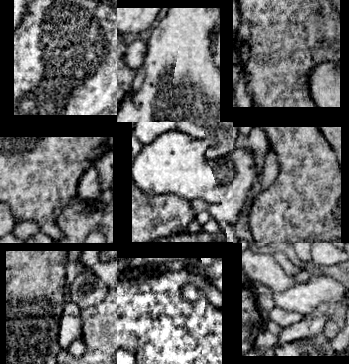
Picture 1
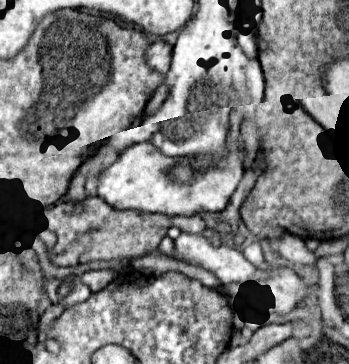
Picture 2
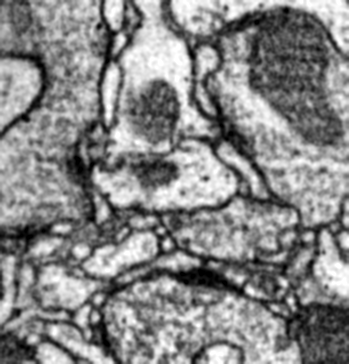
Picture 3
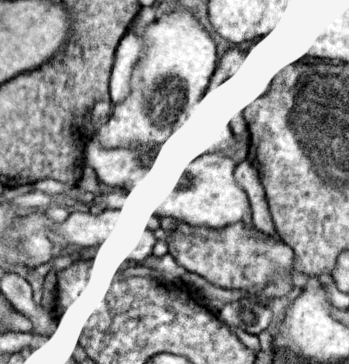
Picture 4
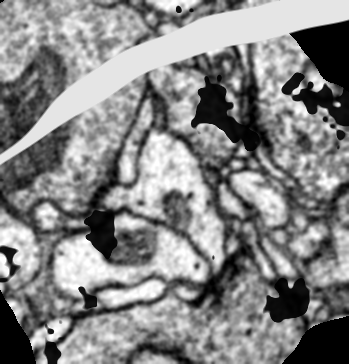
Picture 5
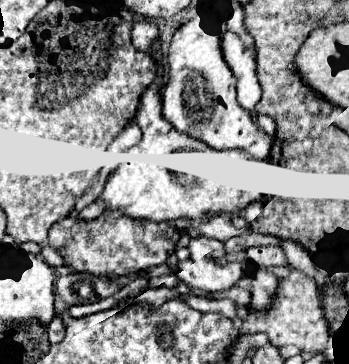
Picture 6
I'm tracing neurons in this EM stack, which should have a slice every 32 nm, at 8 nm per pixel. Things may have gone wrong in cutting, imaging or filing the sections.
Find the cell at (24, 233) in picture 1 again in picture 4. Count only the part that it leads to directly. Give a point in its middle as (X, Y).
(309, 323)

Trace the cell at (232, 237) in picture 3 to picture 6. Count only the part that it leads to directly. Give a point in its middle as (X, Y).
(110, 244)

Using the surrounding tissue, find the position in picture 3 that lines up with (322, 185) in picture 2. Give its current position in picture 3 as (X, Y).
(11, 183)

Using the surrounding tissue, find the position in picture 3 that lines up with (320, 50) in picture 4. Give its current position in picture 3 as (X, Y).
(258, 6)

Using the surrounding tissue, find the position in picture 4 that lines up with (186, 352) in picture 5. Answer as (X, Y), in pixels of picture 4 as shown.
(58, 71)

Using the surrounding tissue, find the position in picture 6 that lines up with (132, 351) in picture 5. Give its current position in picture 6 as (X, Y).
(301, 46)

